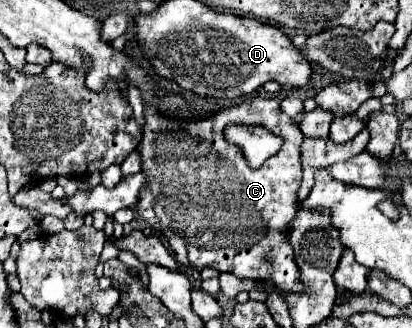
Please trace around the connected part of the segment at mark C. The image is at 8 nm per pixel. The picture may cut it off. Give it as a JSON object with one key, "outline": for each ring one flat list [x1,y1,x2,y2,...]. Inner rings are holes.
{"outline":[[255,98,249,104,245,102,241,106,217,110,215,114,195,122,169,118,147,104,143,104,143,112,143,140,139,142,137,152,141,154,141,170,147,174,147,186,143,188,143,194,139,194,135,210,157,232,163,232,175,260,189,268,201,270,209,266,219,272,231,272,239,278,273,278,275,286,283,292,305,292,305,286,299,282,293,250,287,242,287,226,297,212,295,192,301,184,299,148,303,134,299,126,281,110,279,100],[227,124,263,126,281,136,283,146,279,154,271,156,259,170,251,170,243,162,243,152,239,152,239,146,229,146,223,138],[179,126,191,126,191,142,195,142,195,146,191,146,191,158,187,158,183,174,167,178,167,174,163,174,163,166,167,166,171,158,187,154,187,146,179,146,179,142,183,142,183,130,179,130],[183,202,191,206,191,218,199,214,199,242,195,242,187,230,167,226,167,210,183,210]]}

